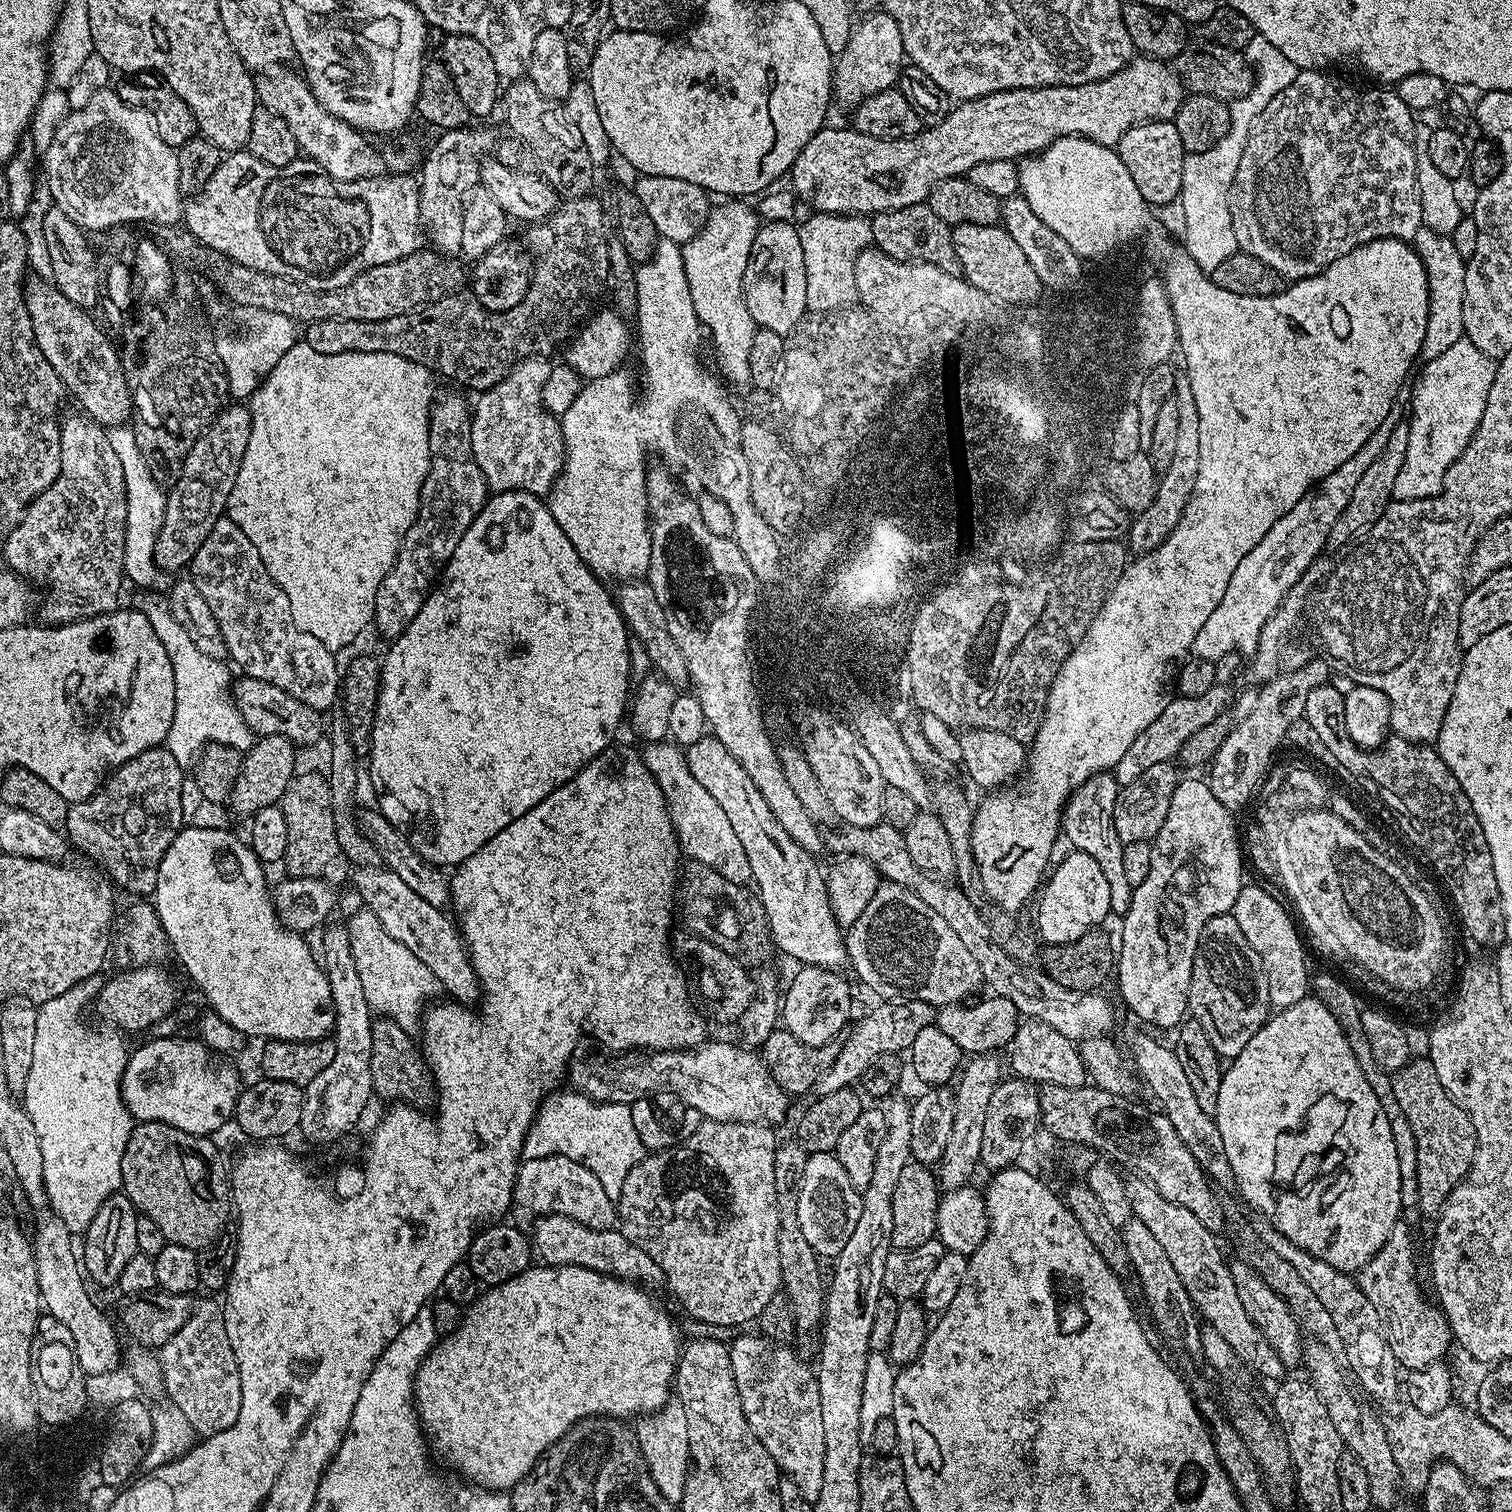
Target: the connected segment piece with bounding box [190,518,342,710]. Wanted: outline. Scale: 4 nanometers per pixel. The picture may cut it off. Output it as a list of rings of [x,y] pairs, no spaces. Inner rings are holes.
[[[233,520],[216,521],[206,542],[194,554],[190,578],[220,623],[231,663],[240,667],[244,676],[270,682],[311,708],[327,710],[337,703],[342,672],[338,664],[336,668],[333,649],[296,625],[286,594],[270,578],[254,542],[238,530]]]

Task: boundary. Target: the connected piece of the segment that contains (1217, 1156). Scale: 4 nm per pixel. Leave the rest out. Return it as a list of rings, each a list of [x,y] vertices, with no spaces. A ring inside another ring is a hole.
[[[1140,1032],[1136,1036],[1136,1064],[1140,1074],[1148,1083],[1152,1096],[1157,1100],[1159,1111],[1174,1125],[1174,1130],[1182,1142],[1186,1142],[1186,1150],[1194,1154],[1194,1162],[1204,1171],[1209,1181],[1217,1189],[1235,1189],[1236,1179],[1230,1166],[1230,1158],[1226,1158],[1226,1146],[1222,1146],[1222,1134],[1218,1134],[1218,1126],[1213,1116],[1206,1114],[1202,1106],[1198,1106],[1198,1098],[1194,1098],[1194,1090],[1186,1073],[1182,1071],[1182,1062],[1178,1062],[1175,1051],[1164,1044],[1159,1044],[1152,1036]]]

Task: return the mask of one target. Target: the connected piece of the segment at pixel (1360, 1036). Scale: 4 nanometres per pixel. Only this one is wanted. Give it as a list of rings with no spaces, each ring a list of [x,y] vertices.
[[[1316,976],[1310,980],[1310,988],[1316,999],[1334,1014],[1338,1020],[1338,1026],[1346,1034],[1350,1042],[1350,1050],[1354,1050],[1354,1058],[1358,1066],[1362,1066],[1362,1074],[1366,1074],[1366,1082],[1374,1090],[1374,1095],[1378,1097],[1378,1106],[1382,1106],[1382,1114],[1386,1114],[1386,1122],[1390,1122],[1390,1134],[1394,1134],[1394,1150],[1398,1150],[1398,1174],[1400,1175],[1400,1193],[1402,1194],[1402,1205],[1405,1209],[1415,1209],[1418,1205],[1418,1142],[1414,1142],[1414,1130],[1410,1130],[1410,1118],[1402,1111],[1402,1105],[1398,1103],[1398,1097],[1394,1094],[1392,1076],[1378,1066],[1374,1058],[1374,1050],[1370,1050],[1370,1038],[1362,1030],[1362,1005],[1356,1001],[1356,996],[1352,993],[1352,988],[1348,984],[1343,984],[1336,976]]]

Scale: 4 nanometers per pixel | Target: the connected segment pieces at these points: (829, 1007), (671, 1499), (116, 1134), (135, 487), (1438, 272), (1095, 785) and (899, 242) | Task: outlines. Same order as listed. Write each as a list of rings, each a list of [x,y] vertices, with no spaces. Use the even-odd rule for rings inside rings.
[[[804,966],[788,984],[788,993],[782,996],[782,1024],[798,1042],[806,1046],[833,1043],[836,1035],[845,1031],[848,1011],[852,1008],[852,988],[840,977],[839,971],[830,968]]]
[[[669,1398],[660,1409],[645,1415],[640,1422],[640,1425],[635,1425],[634,1431],[644,1455],[650,1478],[654,1482],[654,1486],[658,1486],[664,1500],[673,1506],[679,1505],[686,1490],[686,1482],[692,1463],[690,1426],[686,1426],[686,1410],[680,1399]]]
[[[97,974],[86,978],[82,982],[78,982],[78,986],[70,986],[70,990],[66,990],[66,994],[58,994],[58,998],[48,1000],[46,1003],[39,1005],[37,1011],[37,1034],[35,1035],[34,1045],[34,1062],[31,1063],[30,1074],[23,1077],[24,1096],[22,1094],[22,1105],[29,1117],[33,1120],[34,1128],[37,1131],[38,1139],[41,1142],[43,1173],[45,1180],[45,1189],[48,1192],[51,1208],[56,1212],[58,1218],[62,1220],[73,1234],[83,1234],[87,1232],[90,1222],[94,1218],[94,1214],[98,1214],[98,1210],[102,1206],[102,1202],[106,1197],[121,1191],[122,1185],[122,1154],[125,1150],[125,1142],[127,1140],[127,1129],[122,1129],[116,1122],[127,1119],[127,1111],[124,1107],[124,1100],[120,1097],[120,1083],[122,1082],[122,1074],[128,1065],[128,1057],[130,1055],[129,1045],[124,1045],[125,1037],[120,1034],[116,1036],[107,1036],[104,1032],[95,1032],[92,1028],[84,1025],[84,1015],[95,1005],[96,997],[104,988],[106,983],[105,977]]]
[[[116,426],[108,432],[111,446],[122,462],[125,474],[125,490],[128,498],[127,528],[125,530],[125,564],[124,574],[136,586],[151,585],[158,573],[158,565],[154,559],[156,542],[160,535],[160,527],[164,524],[164,511],[168,505],[165,489],[150,474],[147,464],[135,446],[134,432],[128,426]]]
[[[1421,226],[1415,234],[1412,245],[1426,266],[1428,297],[1430,310],[1427,316],[1426,335],[1423,339],[1422,350],[1419,354],[1421,361],[1427,362],[1438,358],[1449,346],[1465,337],[1462,315],[1462,297],[1465,289],[1465,266],[1458,248],[1454,246],[1451,235],[1438,233],[1430,228]]]
[[[1111,771],[1099,772],[1096,776],[1090,777],[1082,786],[1074,789],[1068,805],[1064,807],[1062,817],[1062,836],[1072,843],[1071,847],[1077,852],[1090,854],[1094,862],[1102,869],[1107,884],[1110,885],[1110,906],[1112,912],[1123,914],[1128,911],[1132,901],[1132,887],[1126,882],[1122,863],[1123,844],[1118,838],[1118,830],[1114,830],[1112,819],[1114,818],[1114,802],[1118,785],[1115,775]]]
[[[927,203],[906,206],[893,212],[877,212],[871,217],[871,222],[872,244],[887,256],[893,256],[895,260],[933,264],[938,266],[938,270],[946,270],[946,274],[961,275],[958,254],[954,252],[953,225],[942,222],[942,218],[938,218]]]

